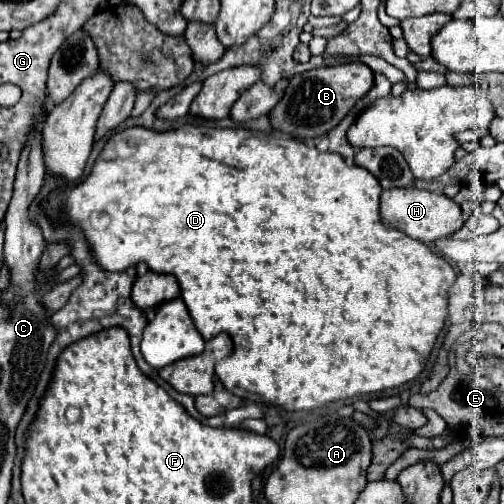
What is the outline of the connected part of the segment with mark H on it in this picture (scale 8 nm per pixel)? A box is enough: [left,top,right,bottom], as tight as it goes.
[380,188,464,242]

